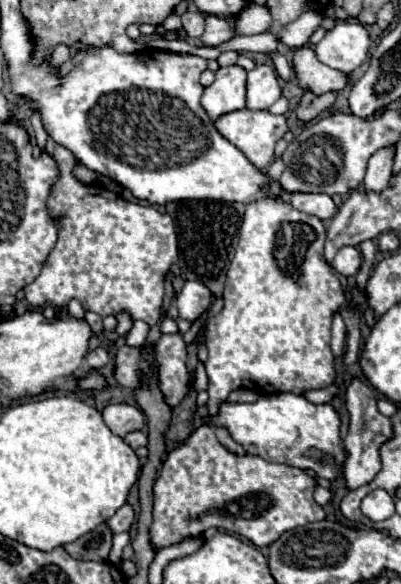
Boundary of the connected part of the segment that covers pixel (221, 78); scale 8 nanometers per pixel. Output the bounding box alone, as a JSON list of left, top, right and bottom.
[202,66,246,122]

